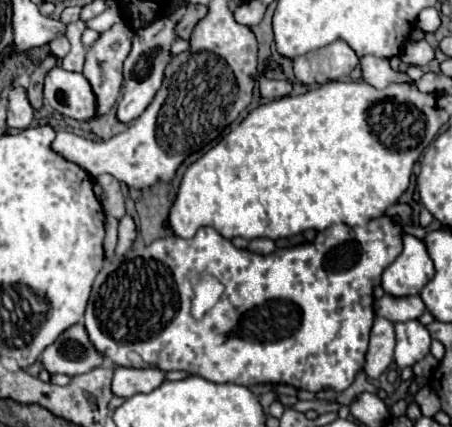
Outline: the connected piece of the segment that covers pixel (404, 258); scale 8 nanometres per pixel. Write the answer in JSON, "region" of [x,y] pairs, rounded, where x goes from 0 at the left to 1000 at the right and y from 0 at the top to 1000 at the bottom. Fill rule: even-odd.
{"region":[[[892,546],[892,588],[883,602],[852,625],[843,672],[852,686],[874,696],[923,691],[945,658],[962,644],[958,611],[931,560],[909,546]]]}

